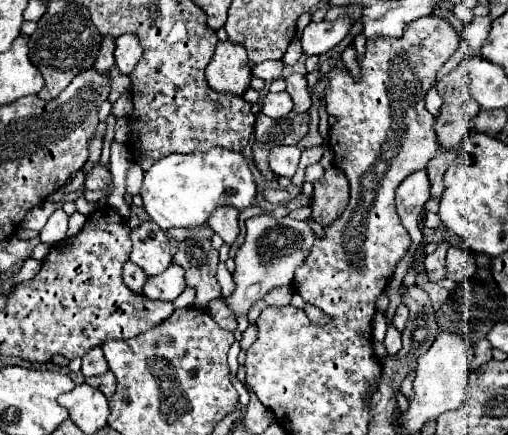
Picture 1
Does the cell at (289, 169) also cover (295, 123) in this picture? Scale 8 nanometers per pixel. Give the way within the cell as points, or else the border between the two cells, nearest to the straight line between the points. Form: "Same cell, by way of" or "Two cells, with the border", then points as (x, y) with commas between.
Two cells, with the border (277, 178), (268, 165), (268, 153), (272, 145), (286, 143), (286, 145), (296, 147)

